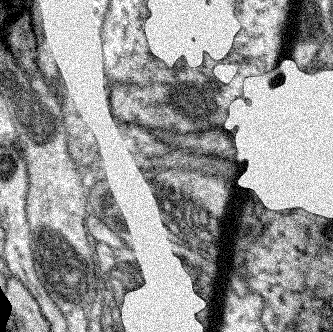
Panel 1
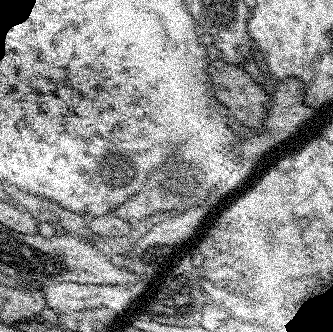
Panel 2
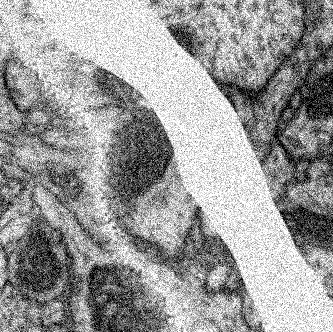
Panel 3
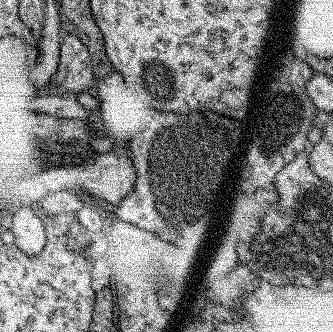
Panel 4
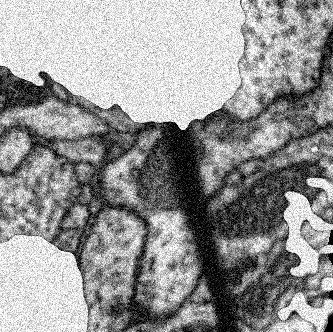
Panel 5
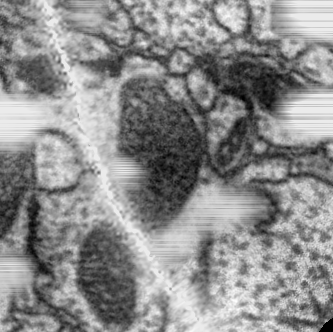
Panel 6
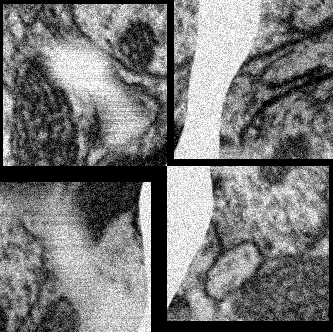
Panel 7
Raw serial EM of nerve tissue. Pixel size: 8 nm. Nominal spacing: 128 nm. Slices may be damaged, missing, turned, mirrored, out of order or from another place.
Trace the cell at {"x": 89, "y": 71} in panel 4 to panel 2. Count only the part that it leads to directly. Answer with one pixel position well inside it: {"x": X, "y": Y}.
{"x": 10, "y": 215}

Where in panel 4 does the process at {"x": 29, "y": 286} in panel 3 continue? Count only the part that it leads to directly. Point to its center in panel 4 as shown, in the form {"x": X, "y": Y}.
{"x": 81, "y": 242}

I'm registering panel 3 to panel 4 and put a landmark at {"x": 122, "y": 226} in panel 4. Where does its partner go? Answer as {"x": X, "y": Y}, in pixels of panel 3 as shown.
{"x": 80, "y": 245}

